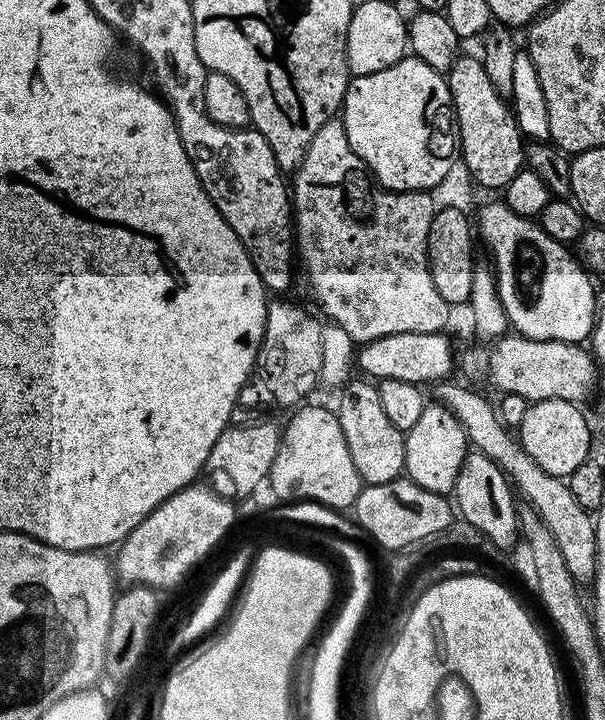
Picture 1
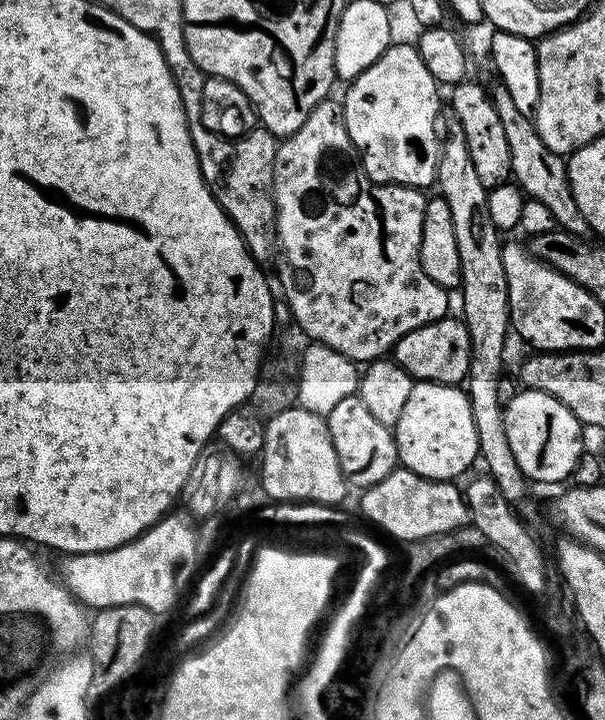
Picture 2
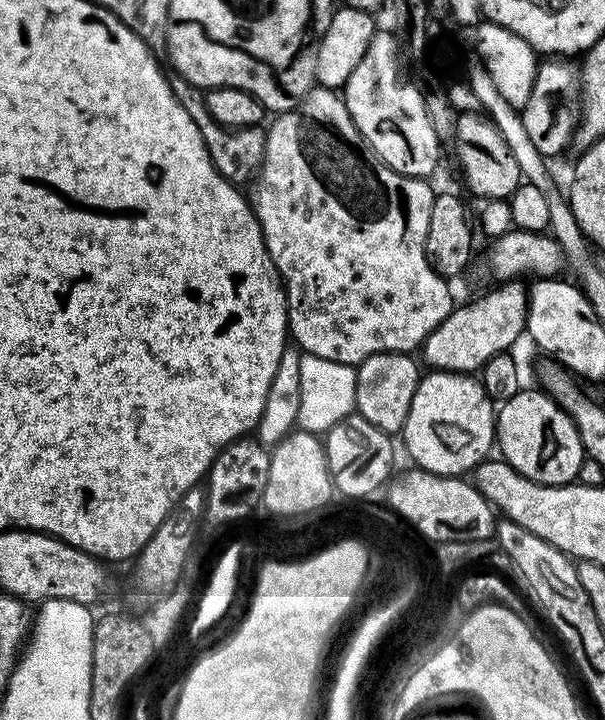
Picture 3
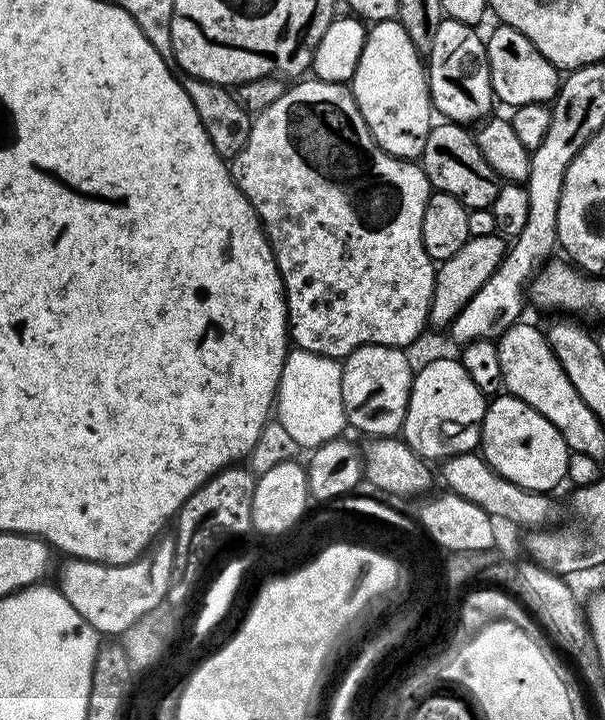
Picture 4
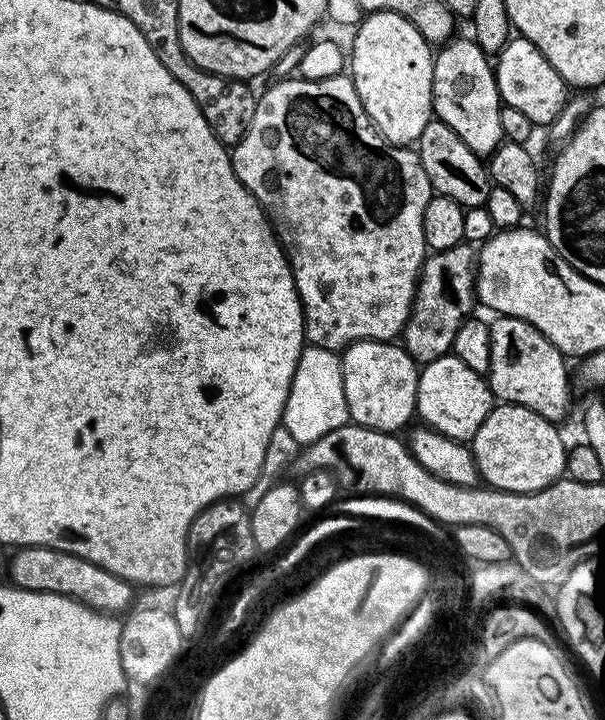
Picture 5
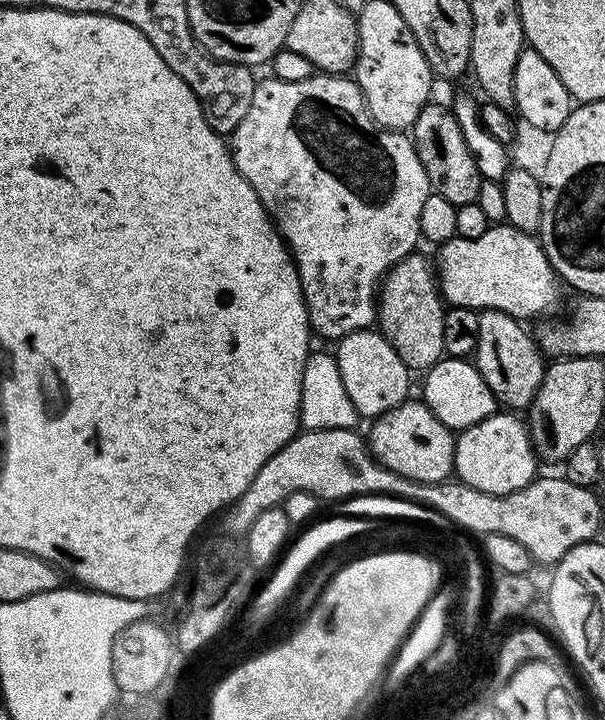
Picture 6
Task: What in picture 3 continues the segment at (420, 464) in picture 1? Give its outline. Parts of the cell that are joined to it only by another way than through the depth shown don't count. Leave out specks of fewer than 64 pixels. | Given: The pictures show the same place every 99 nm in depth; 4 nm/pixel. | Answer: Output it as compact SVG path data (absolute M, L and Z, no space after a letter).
M429 371L421 375L402 429L403 451L428 464L433 476L463 477L494 448L494 404L479 379L462 372Z

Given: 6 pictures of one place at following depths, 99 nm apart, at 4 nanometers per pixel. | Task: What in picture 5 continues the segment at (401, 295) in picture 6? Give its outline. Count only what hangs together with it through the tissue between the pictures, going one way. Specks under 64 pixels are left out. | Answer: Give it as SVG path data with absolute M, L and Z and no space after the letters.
M465 242L450 250L432 252L421 266L412 312L402 333L402 347L421 365L451 353L454 334L458 334L458 326L462 326L474 305L477 263L473 245Z

